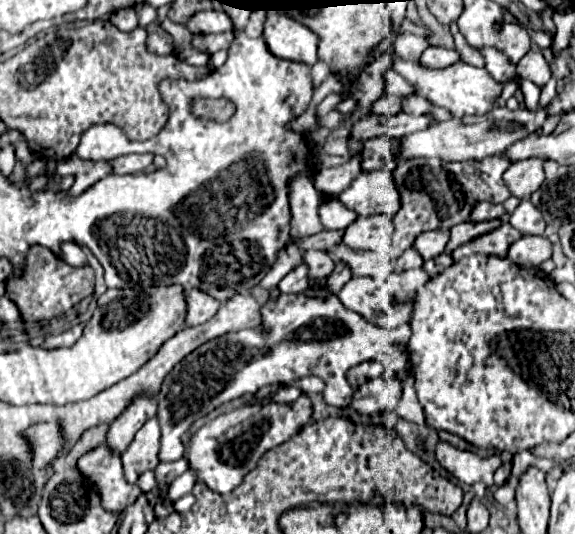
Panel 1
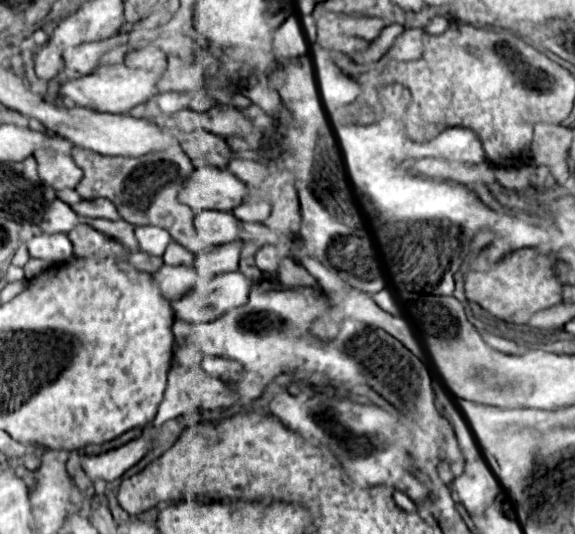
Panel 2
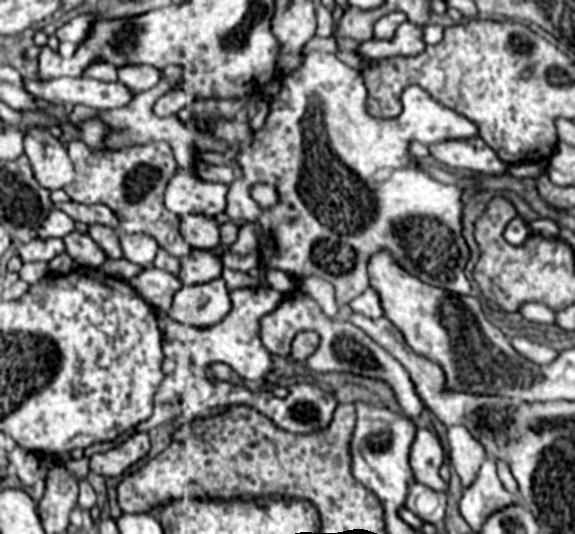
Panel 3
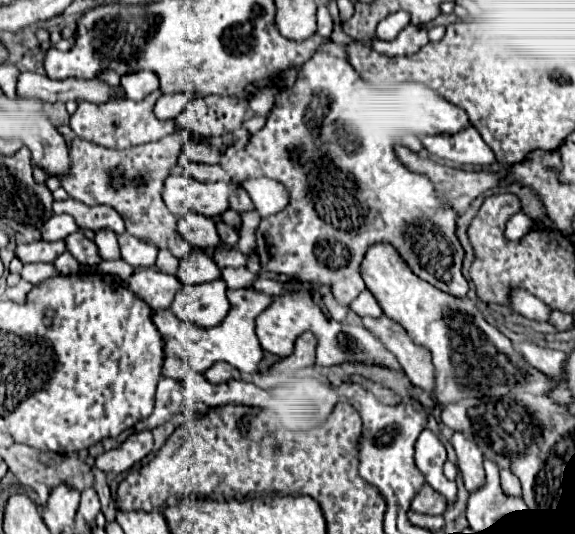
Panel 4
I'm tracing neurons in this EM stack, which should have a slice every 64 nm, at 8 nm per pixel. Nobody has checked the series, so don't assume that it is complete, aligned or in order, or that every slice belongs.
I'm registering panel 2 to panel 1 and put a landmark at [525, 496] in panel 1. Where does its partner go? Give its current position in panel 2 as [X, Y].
[52, 495]

